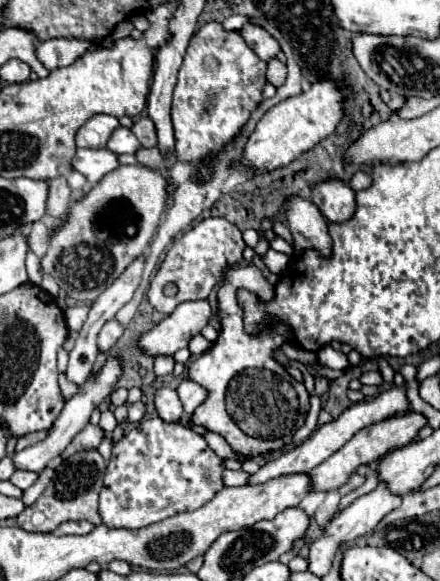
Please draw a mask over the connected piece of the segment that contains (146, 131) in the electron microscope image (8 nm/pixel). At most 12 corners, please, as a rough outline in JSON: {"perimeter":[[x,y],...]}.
{"perimeter":[[149,117],[133,123],[131,131],[143,147],[157,145],[157,133]]}

